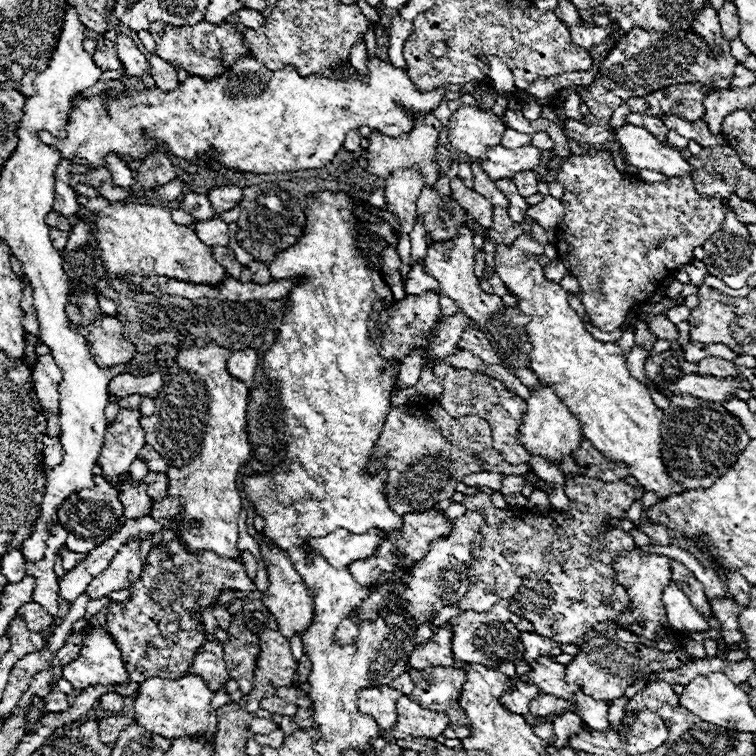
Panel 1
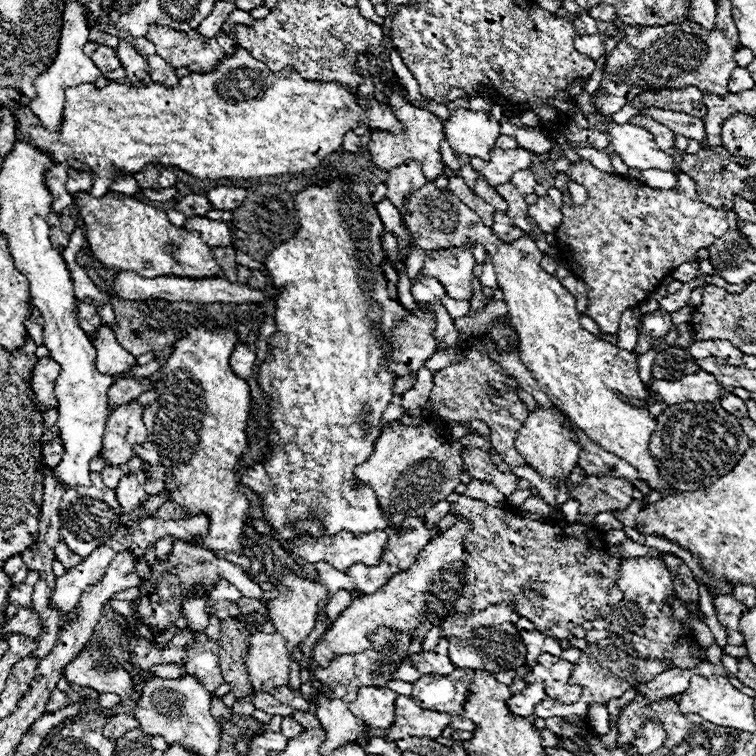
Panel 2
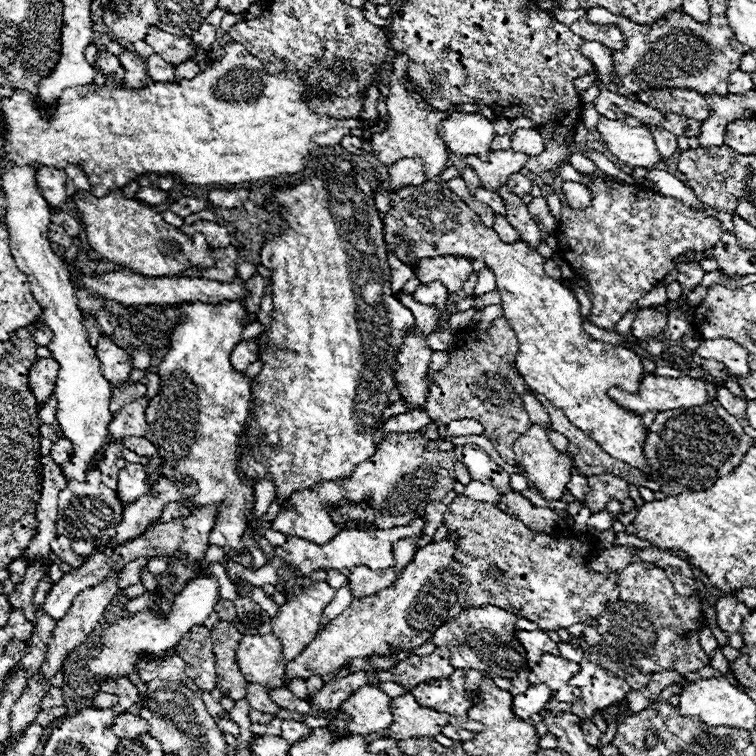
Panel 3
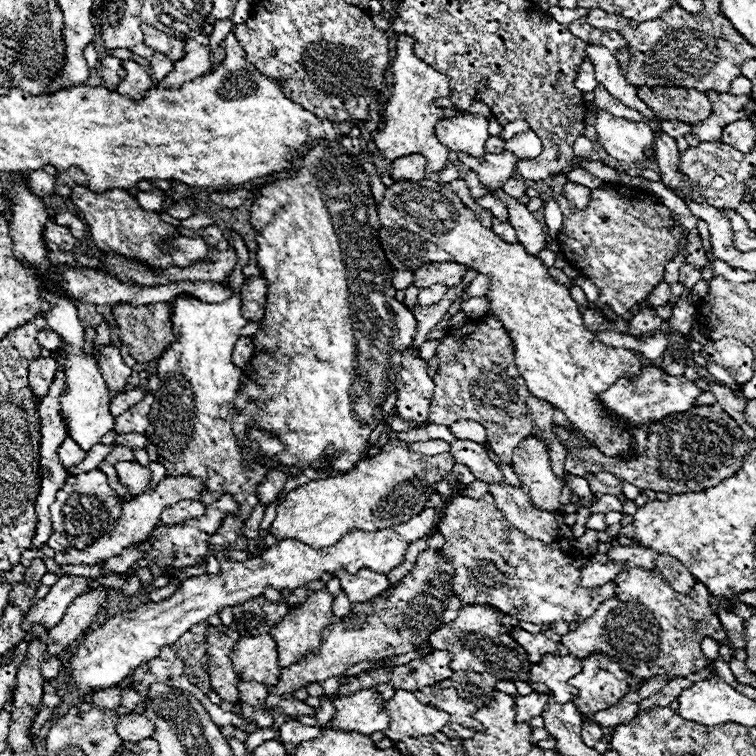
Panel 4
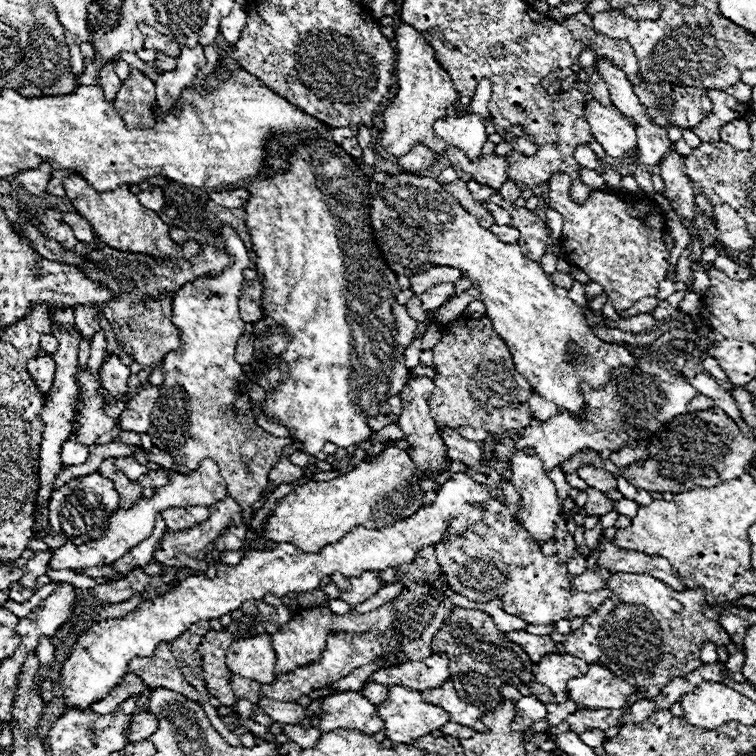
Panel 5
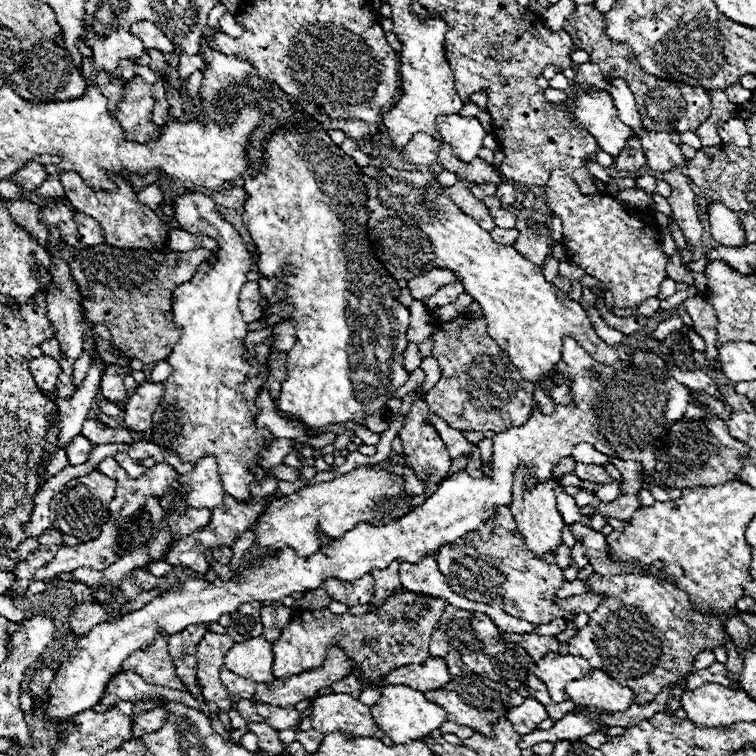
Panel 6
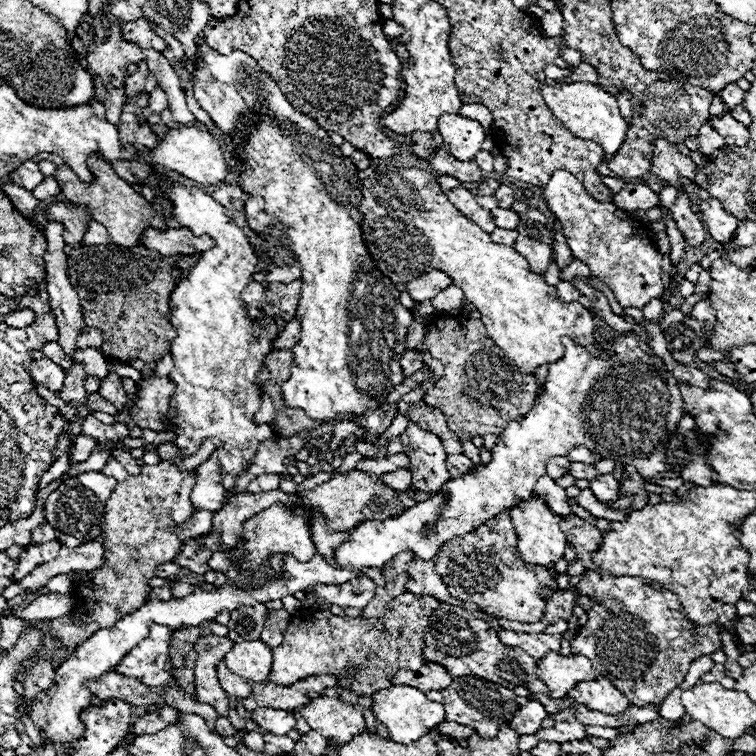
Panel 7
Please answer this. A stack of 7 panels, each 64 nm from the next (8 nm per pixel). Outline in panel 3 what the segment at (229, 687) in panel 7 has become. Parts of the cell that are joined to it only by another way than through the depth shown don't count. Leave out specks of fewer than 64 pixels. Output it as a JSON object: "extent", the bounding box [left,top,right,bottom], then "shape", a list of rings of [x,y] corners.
{"extent":[246,684,282,714],"shape":[[[250,684],[248,690],[246,690],[246,700],[250,702],[252,708],[260,710],[260,712],[266,712],[266,714],[278,714],[282,708],[276,706],[272,700],[270,700],[270,694],[268,694],[268,688],[260,686],[260,684]]]}

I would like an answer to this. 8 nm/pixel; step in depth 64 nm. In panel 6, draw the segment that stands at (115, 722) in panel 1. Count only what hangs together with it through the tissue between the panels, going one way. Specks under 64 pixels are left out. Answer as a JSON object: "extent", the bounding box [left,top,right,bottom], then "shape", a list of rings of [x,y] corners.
{"extent":[132,708,166,740],"shape":[[[158,708],[136,716],[136,718],[134,718],[134,724],[132,724],[132,738],[138,740],[138,738],[142,738],[144,734],[156,732],[156,730],[164,724],[164,718],[166,718],[166,712],[164,712],[164,710],[158,710]]]}

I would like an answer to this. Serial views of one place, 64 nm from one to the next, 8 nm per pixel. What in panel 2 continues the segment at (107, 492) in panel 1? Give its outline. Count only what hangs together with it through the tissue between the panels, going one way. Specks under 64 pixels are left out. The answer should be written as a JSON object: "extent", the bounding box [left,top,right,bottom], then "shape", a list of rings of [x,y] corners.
{"extent":[60,474,122,558],"shape":[[[92,474],[92,486],[70,488],[64,492],[60,500],[60,520],[62,520],[64,542],[72,552],[84,558],[92,550],[102,546],[116,532],[116,528],[120,526],[120,516],[122,516],[122,508],[116,498],[116,492],[102,482],[100,474]]]}

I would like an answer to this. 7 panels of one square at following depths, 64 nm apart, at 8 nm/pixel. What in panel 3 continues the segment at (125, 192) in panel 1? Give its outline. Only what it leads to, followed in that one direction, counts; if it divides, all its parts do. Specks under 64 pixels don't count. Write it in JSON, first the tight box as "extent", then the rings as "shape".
{"extent":[66,166,90,196],"shape":[[[68,166],[68,168],[66,168],[66,176],[68,176],[68,180],[66,180],[66,192],[68,192],[70,196],[72,196],[76,190],[90,190],[88,178],[86,178],[86,174],[84,174],[80,168]]]}

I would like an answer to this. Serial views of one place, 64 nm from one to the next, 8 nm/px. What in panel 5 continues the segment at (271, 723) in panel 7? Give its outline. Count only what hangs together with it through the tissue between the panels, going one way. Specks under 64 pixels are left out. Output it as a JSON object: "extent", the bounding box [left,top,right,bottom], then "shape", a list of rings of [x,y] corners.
{"extent":[258,700,310,724],"shape":[[[260,700],[258,704],[274,722],[282,724],[300,724],[304,718],[310,716],[310,710],[298,706],[298,702],[282,702],[282,700]]]}

